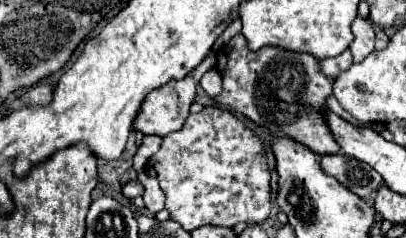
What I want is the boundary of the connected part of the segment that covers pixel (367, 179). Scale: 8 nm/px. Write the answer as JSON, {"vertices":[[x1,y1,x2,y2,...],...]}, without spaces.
{"vertices":[[324,155,320,159,320,167,326,175,334,177,358,197,370,197,382,185,380,173,376,173,368,163,348,155]]}

